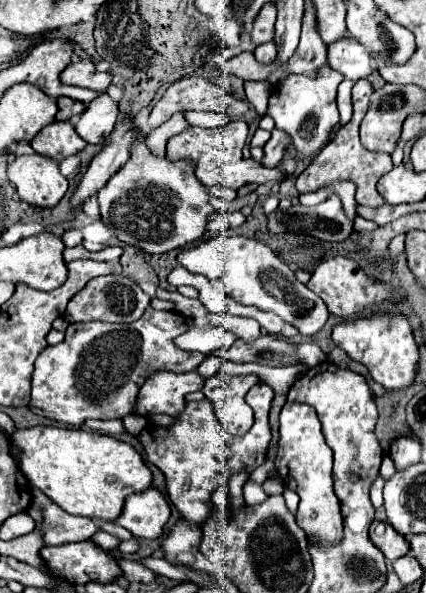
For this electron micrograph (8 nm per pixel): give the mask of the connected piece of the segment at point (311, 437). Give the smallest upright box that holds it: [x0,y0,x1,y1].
[275,403,343,543]

